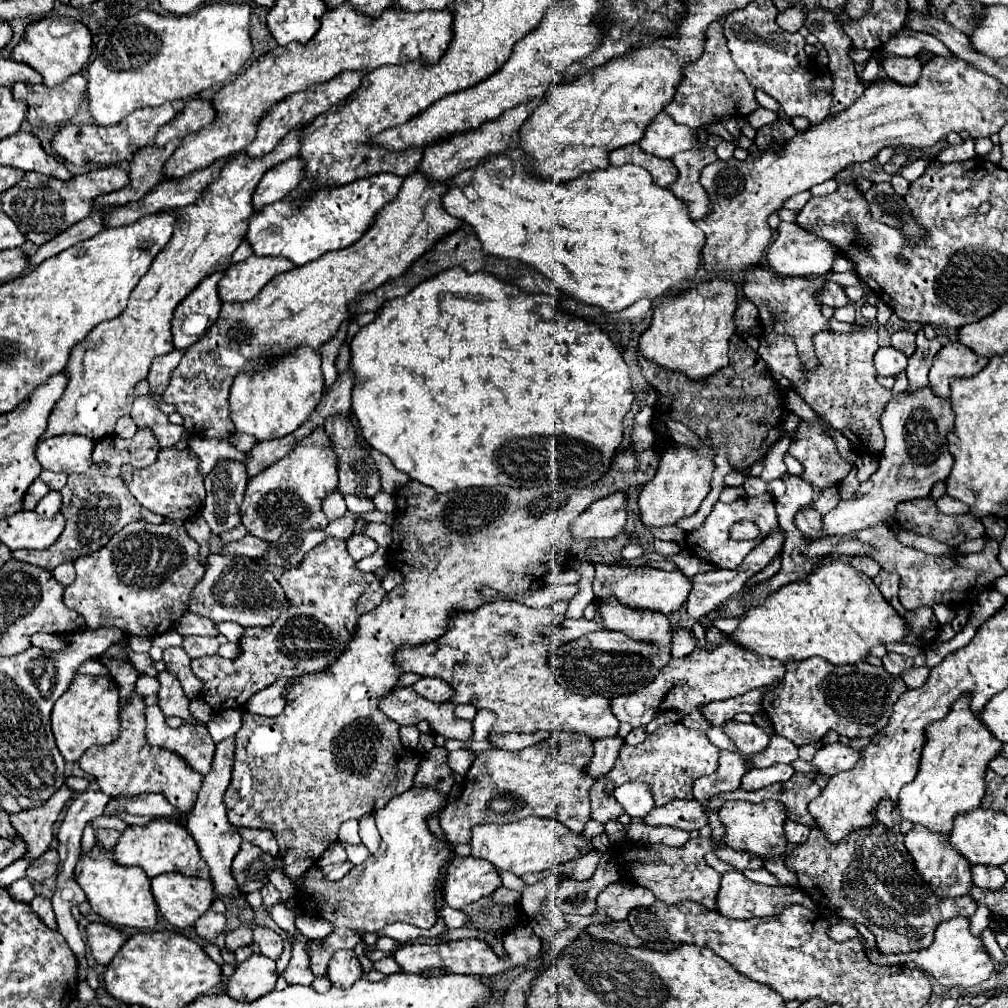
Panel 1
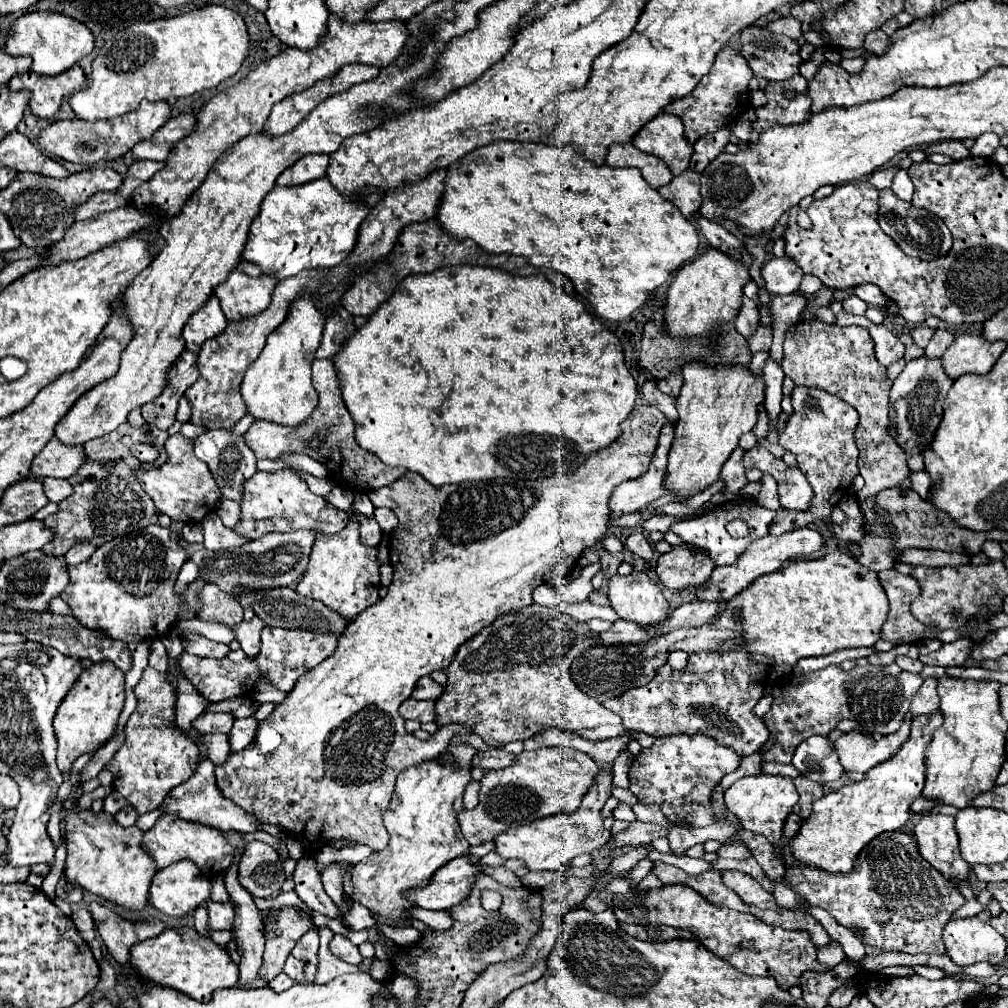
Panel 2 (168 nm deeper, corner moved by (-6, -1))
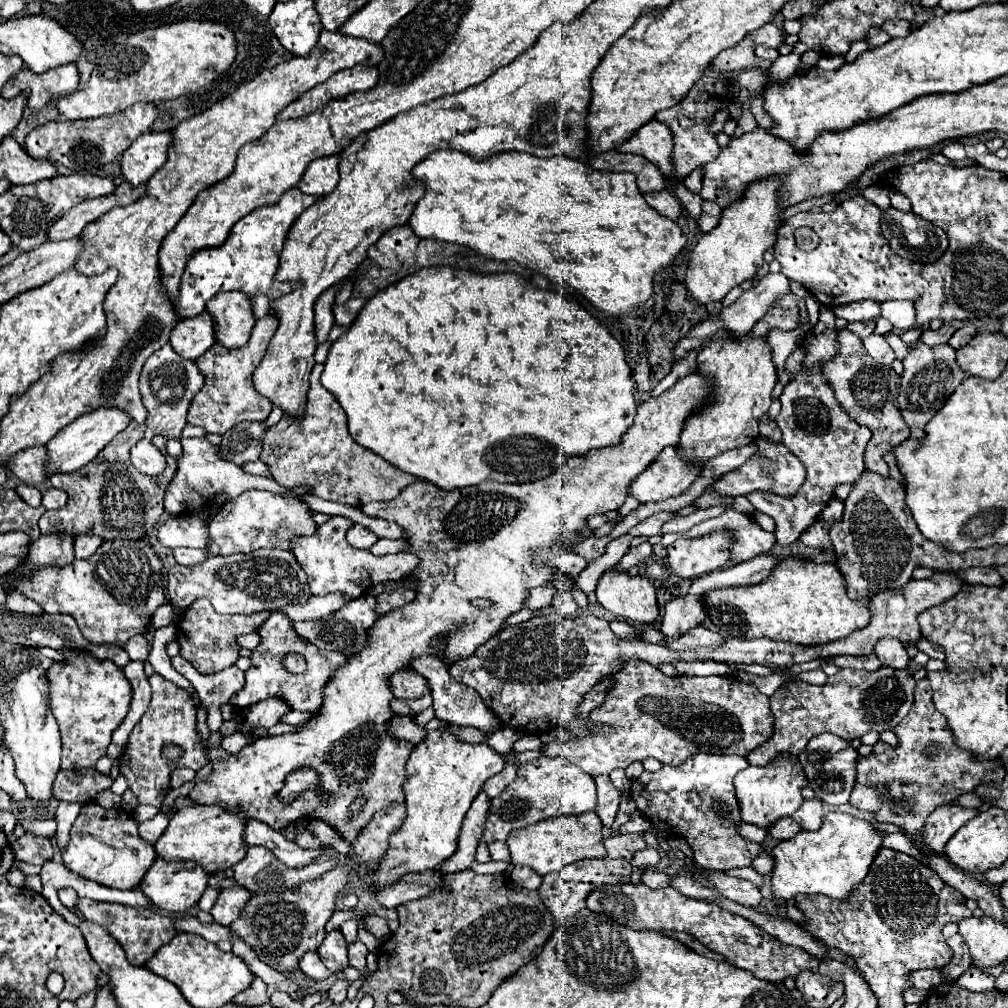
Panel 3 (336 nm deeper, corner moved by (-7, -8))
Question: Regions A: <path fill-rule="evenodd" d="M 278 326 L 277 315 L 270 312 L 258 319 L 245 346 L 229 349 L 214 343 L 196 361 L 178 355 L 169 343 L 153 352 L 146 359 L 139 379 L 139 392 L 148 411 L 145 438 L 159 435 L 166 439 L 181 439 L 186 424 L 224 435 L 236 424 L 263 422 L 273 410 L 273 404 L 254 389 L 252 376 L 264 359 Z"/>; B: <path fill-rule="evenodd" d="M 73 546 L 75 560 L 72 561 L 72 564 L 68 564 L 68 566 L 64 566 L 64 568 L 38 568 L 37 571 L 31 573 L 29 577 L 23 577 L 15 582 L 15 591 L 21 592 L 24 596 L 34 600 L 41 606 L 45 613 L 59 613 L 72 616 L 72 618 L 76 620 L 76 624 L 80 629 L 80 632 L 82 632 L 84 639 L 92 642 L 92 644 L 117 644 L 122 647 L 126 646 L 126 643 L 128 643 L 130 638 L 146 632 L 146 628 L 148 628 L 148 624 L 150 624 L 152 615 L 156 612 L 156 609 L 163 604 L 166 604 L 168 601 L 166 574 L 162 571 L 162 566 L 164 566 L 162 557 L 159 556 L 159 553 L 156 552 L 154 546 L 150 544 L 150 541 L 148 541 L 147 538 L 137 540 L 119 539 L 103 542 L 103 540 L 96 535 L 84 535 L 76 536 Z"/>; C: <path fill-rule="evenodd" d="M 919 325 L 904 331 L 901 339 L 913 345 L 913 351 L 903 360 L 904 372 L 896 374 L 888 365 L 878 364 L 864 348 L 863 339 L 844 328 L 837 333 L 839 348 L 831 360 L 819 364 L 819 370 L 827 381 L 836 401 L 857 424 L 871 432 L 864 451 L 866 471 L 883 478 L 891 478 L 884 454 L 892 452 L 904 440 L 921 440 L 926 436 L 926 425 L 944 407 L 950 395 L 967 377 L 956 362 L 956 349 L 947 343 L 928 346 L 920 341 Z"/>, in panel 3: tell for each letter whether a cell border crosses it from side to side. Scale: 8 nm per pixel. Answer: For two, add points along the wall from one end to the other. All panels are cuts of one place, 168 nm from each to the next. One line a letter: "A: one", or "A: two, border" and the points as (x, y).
A: two, border (195, 361), (203, 377), (203, 385), (189, 403), (186, 412), (187, 423)
B: two, border (103, 543), (87, 558), (75, 559)
C: two, border (901, 375), (896, 403), (901, 418), (909, 430), (909, 437)

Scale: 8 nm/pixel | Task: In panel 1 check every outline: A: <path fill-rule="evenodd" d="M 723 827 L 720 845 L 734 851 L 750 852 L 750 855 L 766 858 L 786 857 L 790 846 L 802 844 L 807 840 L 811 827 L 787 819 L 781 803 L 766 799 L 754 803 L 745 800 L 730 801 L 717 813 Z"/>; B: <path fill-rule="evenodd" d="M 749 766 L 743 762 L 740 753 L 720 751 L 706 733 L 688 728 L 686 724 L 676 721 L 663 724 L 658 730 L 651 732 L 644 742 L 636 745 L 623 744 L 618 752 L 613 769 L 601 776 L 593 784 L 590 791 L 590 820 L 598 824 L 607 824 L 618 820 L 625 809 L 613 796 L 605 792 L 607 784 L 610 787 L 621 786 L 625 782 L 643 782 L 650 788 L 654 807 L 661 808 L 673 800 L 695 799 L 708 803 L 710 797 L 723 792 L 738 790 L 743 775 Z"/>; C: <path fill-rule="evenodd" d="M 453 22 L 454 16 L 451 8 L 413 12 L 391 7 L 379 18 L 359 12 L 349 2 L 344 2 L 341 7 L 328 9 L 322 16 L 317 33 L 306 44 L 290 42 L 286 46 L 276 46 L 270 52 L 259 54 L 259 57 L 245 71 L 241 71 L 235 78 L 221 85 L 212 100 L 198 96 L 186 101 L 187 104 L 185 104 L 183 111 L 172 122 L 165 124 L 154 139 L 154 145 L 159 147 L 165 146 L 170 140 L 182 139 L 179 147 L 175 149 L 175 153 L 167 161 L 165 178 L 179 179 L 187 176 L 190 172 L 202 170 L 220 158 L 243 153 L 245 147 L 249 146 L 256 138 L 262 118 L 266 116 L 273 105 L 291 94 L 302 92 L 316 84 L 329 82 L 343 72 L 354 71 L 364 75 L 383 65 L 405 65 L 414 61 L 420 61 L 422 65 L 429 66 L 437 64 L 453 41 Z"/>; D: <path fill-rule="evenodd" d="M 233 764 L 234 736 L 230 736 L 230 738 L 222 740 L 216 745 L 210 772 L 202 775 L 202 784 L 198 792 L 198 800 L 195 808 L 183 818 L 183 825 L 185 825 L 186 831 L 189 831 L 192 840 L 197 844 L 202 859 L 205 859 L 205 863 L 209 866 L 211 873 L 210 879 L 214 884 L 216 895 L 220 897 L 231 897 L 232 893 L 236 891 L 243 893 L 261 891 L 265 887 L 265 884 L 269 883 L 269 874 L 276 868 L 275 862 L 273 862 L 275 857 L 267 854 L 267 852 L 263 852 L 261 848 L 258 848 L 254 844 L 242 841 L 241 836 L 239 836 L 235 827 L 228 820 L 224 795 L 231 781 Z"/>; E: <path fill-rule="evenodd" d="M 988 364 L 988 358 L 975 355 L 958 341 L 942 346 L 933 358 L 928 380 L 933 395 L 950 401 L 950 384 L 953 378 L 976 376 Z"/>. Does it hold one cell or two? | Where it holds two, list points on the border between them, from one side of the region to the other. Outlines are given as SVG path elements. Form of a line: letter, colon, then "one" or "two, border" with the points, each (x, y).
A: two, border (786, 818), (783, 831), (789, 846)
B: two, border (720, 751), (717, 767), (711, 773), (702, 775), (693, 783), (692, 796), (694, 798)
C: two, border (212, 100), (215, 117), (208, 124), (190, 131), (182, 139)
D: two, border (242, 841), (231, 860), (231, 875), (238, 890)
E: one

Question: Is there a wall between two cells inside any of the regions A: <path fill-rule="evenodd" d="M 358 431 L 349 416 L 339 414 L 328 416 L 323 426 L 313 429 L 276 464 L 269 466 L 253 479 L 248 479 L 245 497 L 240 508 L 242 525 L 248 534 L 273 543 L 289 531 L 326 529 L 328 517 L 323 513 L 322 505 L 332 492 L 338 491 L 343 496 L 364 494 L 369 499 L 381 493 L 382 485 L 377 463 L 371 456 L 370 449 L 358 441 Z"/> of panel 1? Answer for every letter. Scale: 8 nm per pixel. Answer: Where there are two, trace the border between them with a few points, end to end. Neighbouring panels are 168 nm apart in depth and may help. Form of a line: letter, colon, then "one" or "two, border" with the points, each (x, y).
A: two, border (323, 426), (332, 441), (333, 449), (337, 456), (338, 490)

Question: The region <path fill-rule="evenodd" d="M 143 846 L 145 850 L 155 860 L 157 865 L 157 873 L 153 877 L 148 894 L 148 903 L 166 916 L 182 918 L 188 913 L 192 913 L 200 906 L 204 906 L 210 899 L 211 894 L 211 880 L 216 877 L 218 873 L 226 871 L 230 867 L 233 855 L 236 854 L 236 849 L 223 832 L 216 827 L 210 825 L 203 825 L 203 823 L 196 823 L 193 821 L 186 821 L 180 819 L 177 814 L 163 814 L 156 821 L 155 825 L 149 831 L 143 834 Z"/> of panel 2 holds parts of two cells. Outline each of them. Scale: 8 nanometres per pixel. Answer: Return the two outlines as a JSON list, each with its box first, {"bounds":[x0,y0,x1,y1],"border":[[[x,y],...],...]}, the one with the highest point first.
[{"bounds":[143,813,236,880],"border":[[[171,813],[161,815],[155,825],[149,831],[144,832],[143,846],[155,860],[158,869],[175,864],[177,861],[189,860],[199,866],[201,873],[204,873],[210,880],[218,873],[226,871],[232,865],[231,860],[236,854],[236,849],[216,827],[186,821],[180,819],[177,814]]]},{"bounds":[148,860,211,918],"border":[[[189,860],[177,861],[158,869],[153,877],[148,894],[148,903],[166,916],[182,918],[192,913],[200,906],[204,906],[210,899],[211,880],[201,873],[199,866]]]}]

